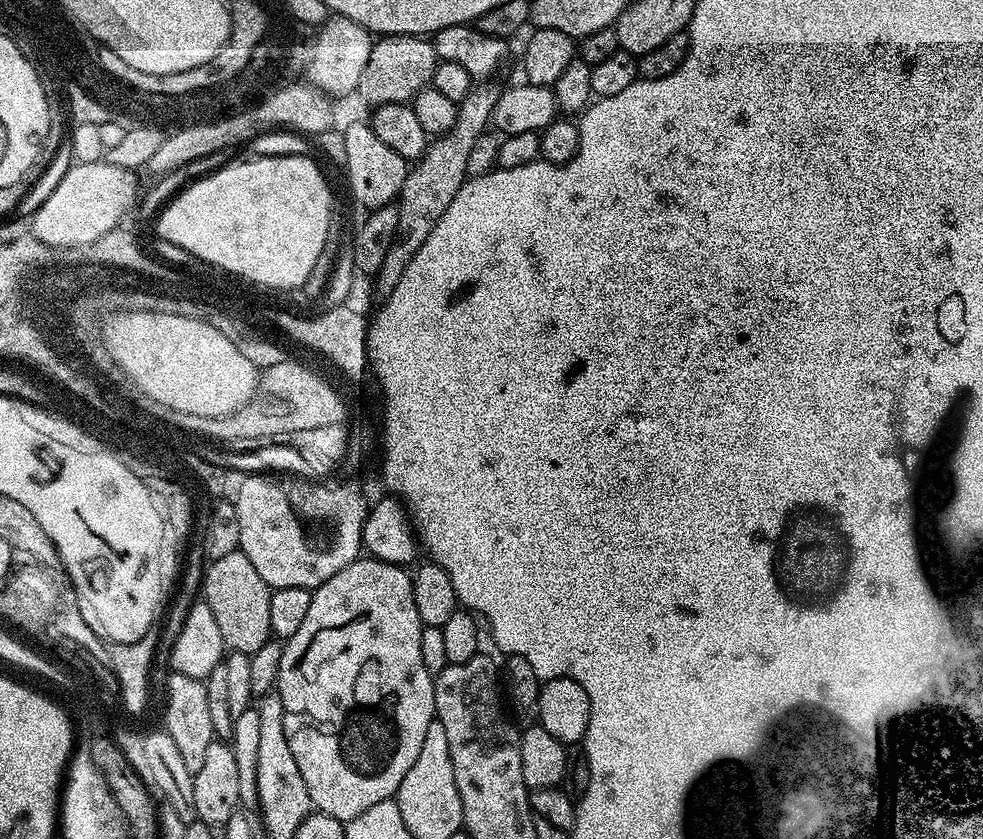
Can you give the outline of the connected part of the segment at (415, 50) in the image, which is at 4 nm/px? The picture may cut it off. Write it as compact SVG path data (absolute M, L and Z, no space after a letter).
M382 36L373 43L370 58L366 58L366 66L362 70L362 78L358 78L355 95L361 96L369 106L377 104L408 104L424 88L429 87L438 59L431 39L423 36Z

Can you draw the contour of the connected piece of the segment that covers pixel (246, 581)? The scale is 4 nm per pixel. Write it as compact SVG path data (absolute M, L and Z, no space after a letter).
M239 550L226 554L223 558L211 561L204 570L202 585L203 603L210 606L210 614L214 614L214 622L218 622L218 634L222 634L222 642L228 652L241 652L252 656L272 636L270 626L270 598L273 589L254 570L254 562L246 558Z

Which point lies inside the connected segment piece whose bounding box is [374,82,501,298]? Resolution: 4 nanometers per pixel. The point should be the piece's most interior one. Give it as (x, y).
(431, 182)

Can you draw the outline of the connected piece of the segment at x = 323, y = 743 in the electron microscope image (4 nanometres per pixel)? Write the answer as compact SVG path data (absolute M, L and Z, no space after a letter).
M357 558L350 566L338 570L334 578L330 578L313 591L310 614L306 614L298 634L294 634L284 644L275 691L289 717L309 716L316 723L316 728L310 729L309 732L292 730L288 734L290 754L294 754L294 762L298 762L298 774L302 774L302 782L306 782L306 790L310 794L315 811L341 822L358 818L362 810L370 810L370 806L375 806L378 802L393 799L402 778L406 778L406 770L414 766L414 758L418 758L418 750L422 750L422 741L426 739L426 730L430 730L430 722L436 715L434 678L422 663L423 629L424 623L418 618L418 609L414 606L414 586L409 569L399 564L388 564L384 560L371 558Z

